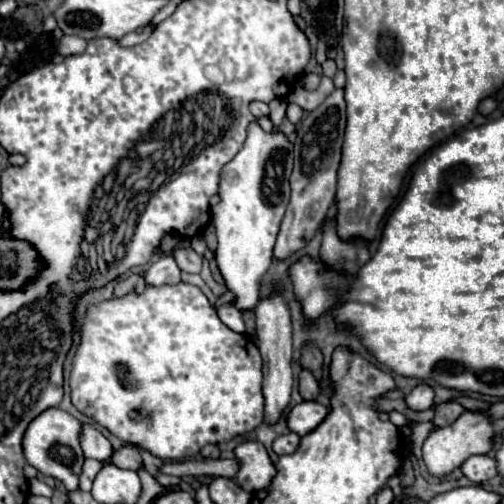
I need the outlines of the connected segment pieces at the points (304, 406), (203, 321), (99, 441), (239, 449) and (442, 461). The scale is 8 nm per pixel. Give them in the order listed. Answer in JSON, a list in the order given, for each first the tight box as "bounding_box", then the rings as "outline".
[{"bounding_box":[286,400,328,436],"outline":[[[308,400],[308,402],[300,402],[296,404],[286,418],[286,424],[292,432],[304,436],[308,432],[312,432],[324,418],[326,418],[328,408],[318,404],[316,400]]]},{"bounding_box":[70,284,262,460],"outline":[[[190,284],[146,288],[144,294],[112,298],[86,312],[82,338],[70,374],[72,404],[126,444],[138,444],[160,460],[184,460],[206,444],[246,434],[262,422],[262,358],[252,338],[224,326],[200,292]]]},{"bounding_box":[80,424,112,462],"outline":[[[82,424],[80,444],[86,458],[96,458],[100,462],[108,462],[112,456],[112,446],[102,432],[98,432],[92,424]]]},{"bounding_box":[234,440,274,492],"outline":[[[246,440],[236,446],[234,454],[242,462],[242,468],[236,476],[236,480],[246,492],[262,490],[270,484],[270,480],[274,476],[274,466],[270,462],[266,448],[260,442]]]},{"bounding_box":[422,410,494,476],"outline":[[[464,410],[454,424],[442,426],[442,428],[432,428],[428,438],[424,440],[422,450],[424,450],[426,468],[428,468],[430,474],[434,474],[434,476],[450,474],[468,456],[472,456],[472,454],[488,454],[488,452],[494,450],[494,424],[482,412]]]}]

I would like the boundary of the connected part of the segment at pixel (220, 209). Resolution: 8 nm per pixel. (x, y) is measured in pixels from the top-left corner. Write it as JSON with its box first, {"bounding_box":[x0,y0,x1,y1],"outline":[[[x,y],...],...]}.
{"bounding_box":[210,122,292,310],"outline":[[[252,122],[244,148],[230,164],[226,164],[226,168],[222,168],[218,192],[222,200],[218,206],[212,206],[210,216],[218,236],[216,262],[226,288],[234,294],[232,306],[236,310],[254,310],[260,302],[262,276],[270,268],[272,246],[290,198],[288,178],[292,172],[292,160],[292,142],[288,142],[284,134],[280,134],[278,130],[274,130],[272,134],[264,134],[262,128]]]}

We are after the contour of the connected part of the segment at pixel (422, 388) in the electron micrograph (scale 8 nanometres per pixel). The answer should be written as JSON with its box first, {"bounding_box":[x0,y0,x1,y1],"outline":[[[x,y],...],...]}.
{"bounding_box":[406,384,434,410],"outline":[[[418,384],[408,396],[406,396],[406,404],[412,410],[426,410],[434,404],[434,388],[428,384]]]}

